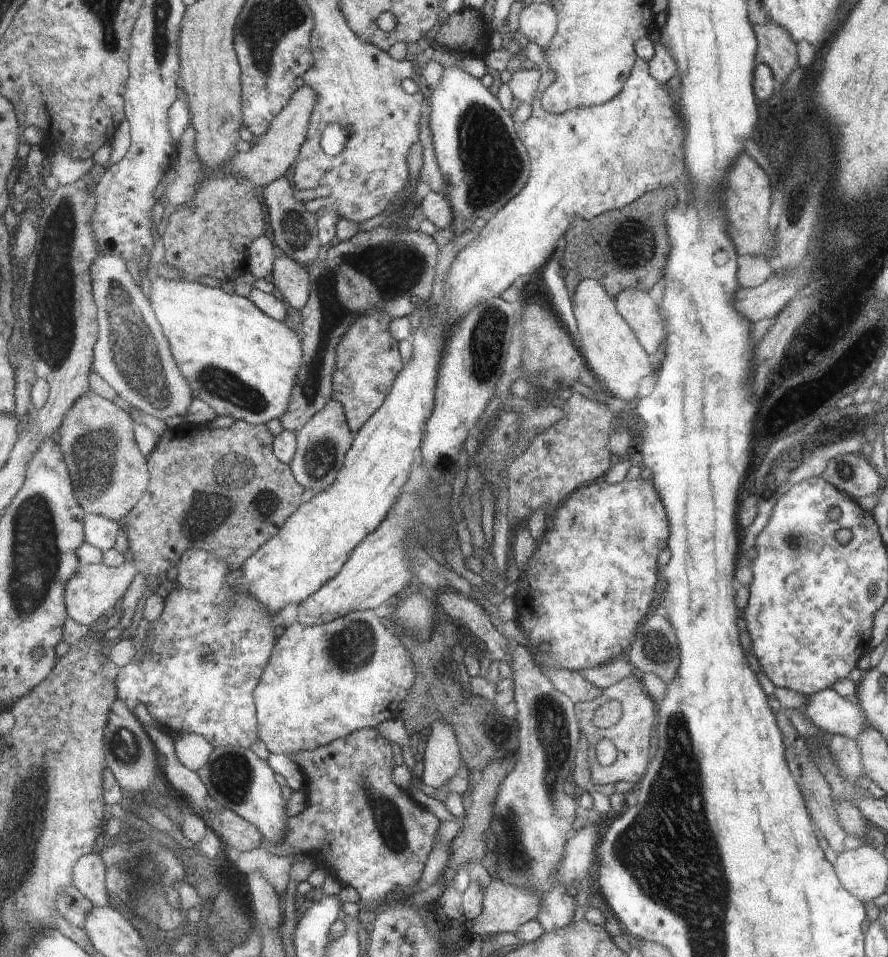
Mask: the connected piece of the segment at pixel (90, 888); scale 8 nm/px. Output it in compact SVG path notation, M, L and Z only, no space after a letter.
M99 853L83 856L75 866L74 884L98 906L111 904L107 887L107 869Z

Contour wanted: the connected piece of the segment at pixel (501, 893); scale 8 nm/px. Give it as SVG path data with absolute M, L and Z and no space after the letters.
M476 861L469 862L467 865L470 880L477 881L483 889L483 909L472 922L471 930L480 935L483 939L492 939L502 933L515 934L515 932L528 921L537 918L539 913L539 902L541 901L541 891L518 890L512 885L502 882L497 877L490 875L481 869L480 863Z

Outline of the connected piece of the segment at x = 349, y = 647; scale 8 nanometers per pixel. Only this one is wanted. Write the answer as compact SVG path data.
M372 609L352 611L348 615L318 626L308 626L295 622L287 629L280 630L279 634L280 644L276 644L276 656L272 656L272 664L267 664L268 672L263 672L264 684L260 684L260 688L255 688L255 708L260 708L260 740L266 744L269 752L284 754L284 756L291 758L292 755L299 754L300 751L314 751L315 748L329 745L336 739L346 738L360 729L378 726L378 722L382 718L376 718L376 716L380 716L380 714L386 716L388 712L396 714L400 702L404 700L406 694L410 694L411 688L414 687L417 674L411 659L411 653L407 651L406 646L402 645L400 638L394 634L392 620L388 617L376 615Z

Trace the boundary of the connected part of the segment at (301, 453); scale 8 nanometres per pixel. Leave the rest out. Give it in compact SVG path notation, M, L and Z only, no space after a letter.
M333 398L326 408L318 412L302 430L295 432L295 453L289 462L295 479L303 485L304 489L313 490L316 495L328 490L342 468L345 454L351 447L353 437L344 407Z

